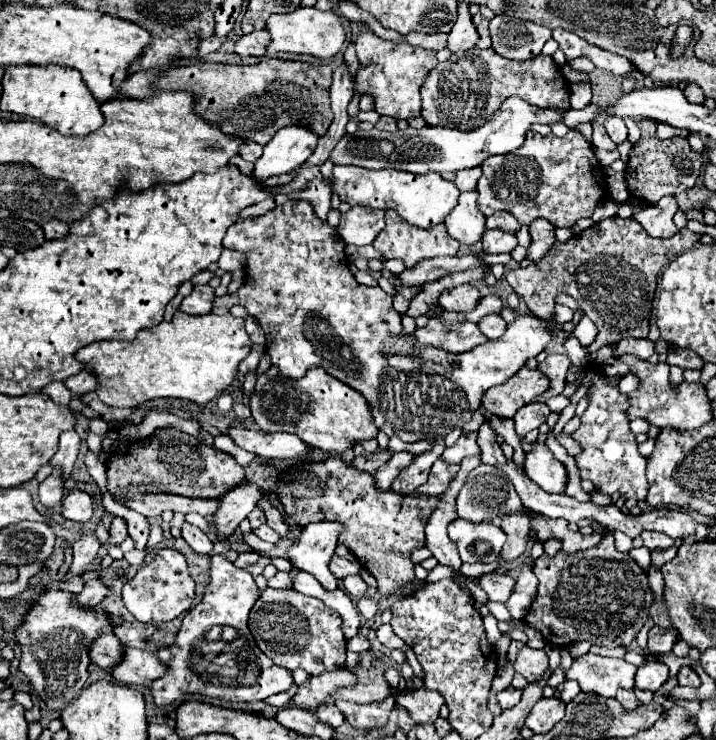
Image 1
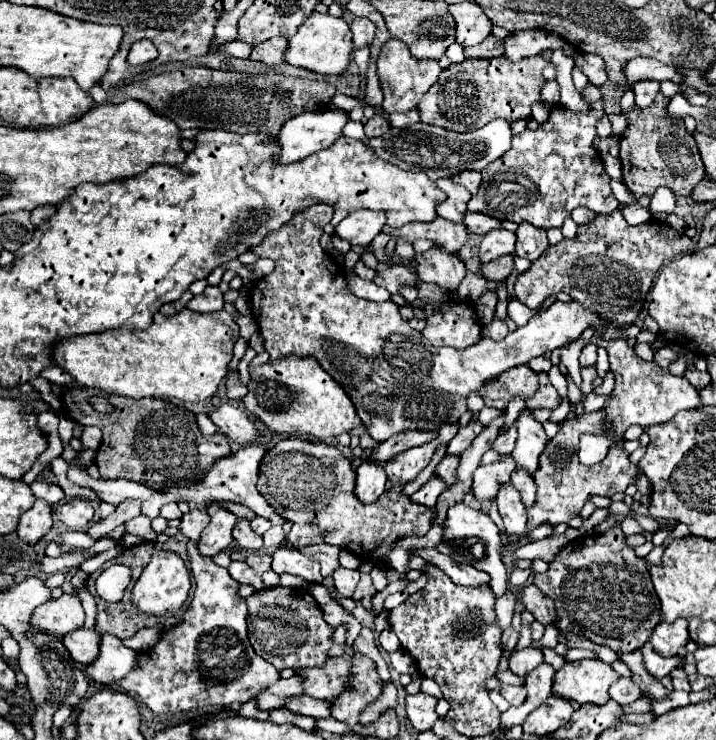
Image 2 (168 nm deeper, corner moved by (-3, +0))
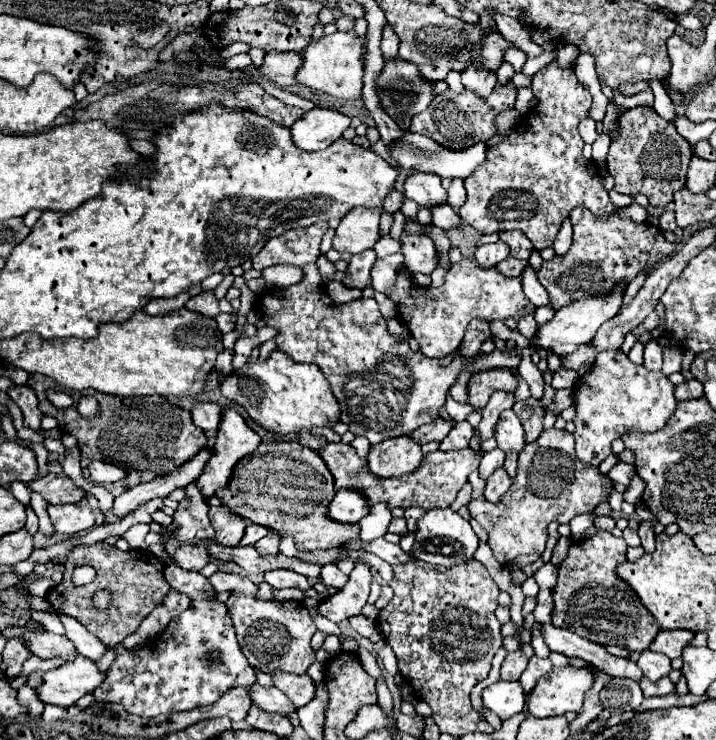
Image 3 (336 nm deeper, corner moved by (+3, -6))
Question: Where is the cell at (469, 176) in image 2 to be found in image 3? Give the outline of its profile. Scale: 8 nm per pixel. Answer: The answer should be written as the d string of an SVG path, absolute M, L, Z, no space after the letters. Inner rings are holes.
M443 180L443 188L449 194L449 200L447 200L449 206L461 208L465 204L467 192L465 192L465 186L463 186L463 180Z

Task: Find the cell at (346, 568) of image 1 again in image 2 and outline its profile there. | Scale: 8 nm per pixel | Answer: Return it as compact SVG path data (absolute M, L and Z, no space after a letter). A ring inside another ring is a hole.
M313 544L313 546L301 548L299 552L303 552L307 558L311 558L311 560L315 560L315 562L321 564L321 576L323 576L327 582L329 582L333 570L335 570L337 566L341 566L341 564L339 564L339 552L341 552L339 546Z

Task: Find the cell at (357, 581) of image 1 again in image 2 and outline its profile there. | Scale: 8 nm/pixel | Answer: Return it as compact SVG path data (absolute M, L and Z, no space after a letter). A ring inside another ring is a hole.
M337 568L333 572L333 582L335 582L335 588L343 594L343 596L351 596L357 582L359 582L359 570L347 570L347 568Z

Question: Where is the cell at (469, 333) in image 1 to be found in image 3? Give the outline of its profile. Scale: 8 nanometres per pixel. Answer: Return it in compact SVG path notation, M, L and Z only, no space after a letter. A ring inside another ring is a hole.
M471 260L453 264L439 288L417 286L411 278L399 274L389 298L399 306L401 320L419 342L419 352L429 358L441 358L455 352L473 318L489 322L505 320L509 316L517 316L521 308L529 306L529 300L521 290L521 278L507 278L495 268L481 268Z

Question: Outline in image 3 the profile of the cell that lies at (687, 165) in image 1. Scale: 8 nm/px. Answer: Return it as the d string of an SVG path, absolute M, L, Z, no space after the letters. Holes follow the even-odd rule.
M651 106L625 110L619 120L617 136L611 138L607 154L607 172L615 180L619 194L645 194L651 206L663 208L673 202L673 194L687 184L687 168L693 156L691 144L679 136L671 122L665 122Z

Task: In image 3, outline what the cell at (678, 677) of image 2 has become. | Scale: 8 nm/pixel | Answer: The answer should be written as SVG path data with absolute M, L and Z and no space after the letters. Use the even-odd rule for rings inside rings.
M643 678L639 682L639 686L641 686L645 698L649 698L649 696L665 696L665 694L673 694L675 692L675 684L671 682L671 678L663 678L659 682L651 682L651 680Z

